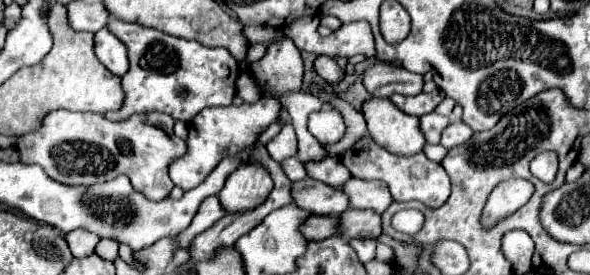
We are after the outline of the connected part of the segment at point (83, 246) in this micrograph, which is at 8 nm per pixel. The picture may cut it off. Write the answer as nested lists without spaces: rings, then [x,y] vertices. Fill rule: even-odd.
[[[75,229],[71,233],[67,233],[67,243],[69,243],[69,249],[73,253],[73,257],[87,257],[93,253],[99,237],[95,233],[87,233],[85,229]]]

